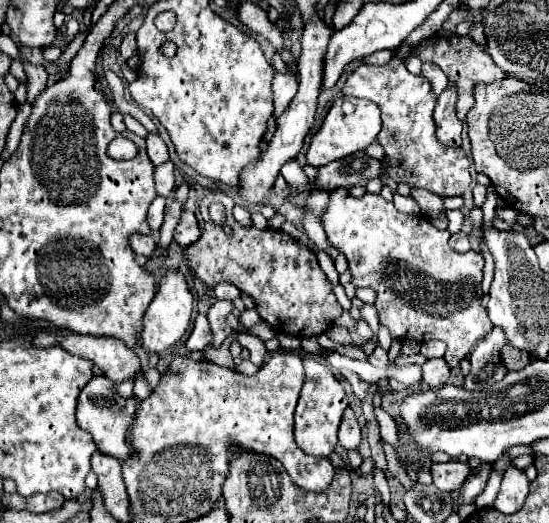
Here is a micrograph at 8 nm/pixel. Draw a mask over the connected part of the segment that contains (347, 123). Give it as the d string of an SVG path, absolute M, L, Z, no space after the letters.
M341 95L331 105L321 129L313 135L309 151L307 151L307 163L313 167L323 167L335 159L343 159L347 155L363 151L367 145L371 145L377 139L379 131L381 131L379 105L367 99L355 99L355 97Z

